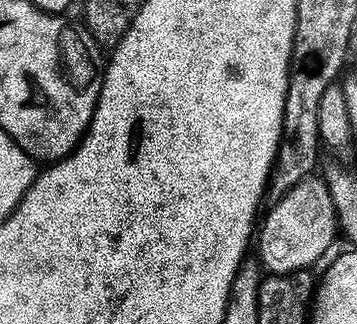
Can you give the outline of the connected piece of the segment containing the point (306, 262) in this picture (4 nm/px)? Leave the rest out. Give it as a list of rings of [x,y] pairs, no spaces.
[[[307,178],[298,182],[280,200],[271,205],[273,208],[268,213],[265,211],[259,221],[258,260],[273,276],[285,276],[291,272],[311,269],[311,264],[323,258],[324,251],[332,244],[332,239],[338,236],[336,210],[330,190],[323,179],[314,179]]]

